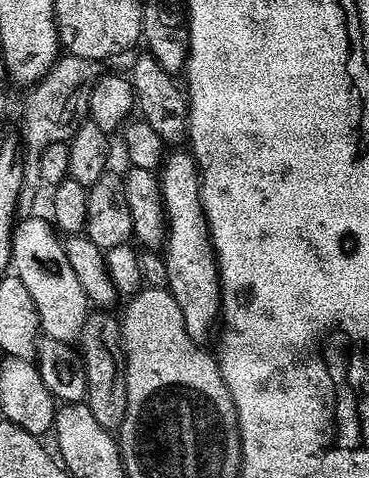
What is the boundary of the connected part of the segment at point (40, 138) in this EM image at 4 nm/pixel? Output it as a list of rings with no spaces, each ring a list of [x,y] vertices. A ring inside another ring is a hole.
[[[64,53],[51,66],[50,72],[26,91],[23,98],[23,130],[27,133],[25,146],[25,170],[35,176],[39,172],[41,152],[54,142],[70,142],[77,128],[88,117],[87,95],[89,84],[101,73],[101,66],[93,59]]]

